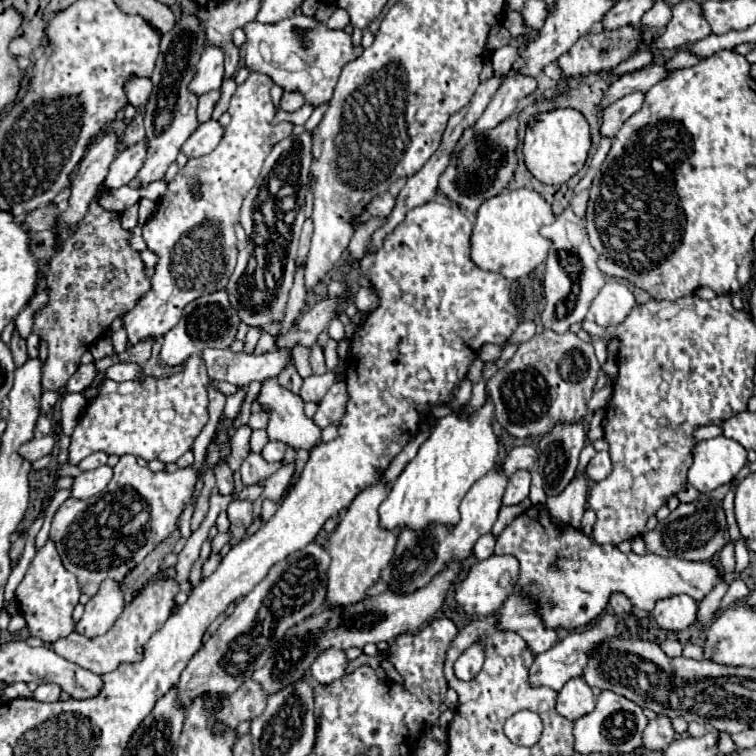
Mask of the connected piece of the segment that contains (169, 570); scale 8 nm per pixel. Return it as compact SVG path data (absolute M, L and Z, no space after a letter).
M167 566L161 572L163 572L163 578L145 586L143 592L129 606L123 608L121 616L117 618L113 628L105 636L99 636L97 640L85 640L85 636L77 636L77 632L73 632L65 640L53 642L53 650L61 658L65 658L73 664L79 664L81 668L91 670L99 676L103 676L107 672L113 672L119 664L141 662L145 644L165 624L165 620L171 616L171 606L173 606L173 600L175 600L177 592L179 592L179 584L175 580L175 568Z

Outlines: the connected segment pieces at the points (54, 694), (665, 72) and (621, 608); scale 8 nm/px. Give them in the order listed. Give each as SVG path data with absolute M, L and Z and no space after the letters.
M43 684L43 686L39 686L33 692L33 698L41 700L41 702L57 702L59 694L61 694L61 686L57 686L57 684Z
M653 64L649 68L641 68L637 72L631 72L631 74L625 74L621 76L617 82L613 82L609 86L609 90L605 92L605 98L603 98L603 106L607 108L609 104L613 104L615 100L631 94L631 92L647 92L653 84L665 80L667 76L671 74L669 68L665 68L665 64Z
M613 592L613 594L611 594L611 598L609 598L609 606L613 608L613 612L615 612L617 616L629 616L629 612L633 610L631 602L629 602L627 596L621 594L621 592Z

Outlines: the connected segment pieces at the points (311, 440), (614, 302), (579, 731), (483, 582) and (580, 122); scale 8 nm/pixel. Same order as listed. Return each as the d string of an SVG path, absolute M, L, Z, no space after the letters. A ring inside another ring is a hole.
M275 378L263 382L263 390L259 392L257 400L269 412L271 422L269 422L267 434L269 434L271 442L279 440L279 442L285 442L285 444L289 444L293 448L303 448L303 450L313 450L313 448L317 448L321 444L321 428L311 418L305 416L301 396L297 396L297 394L285 390L285 388L281 388Z
M607 282L597 294L597 298L591 302L585 318L597 322L603 328L617 326L629 316L635 304L637 302L633 298L633 292L625 284Z
M601 692L599 702L593 712L581 716L575 722L573 738L575 738L575 752L579 754L623 754L633 752L641 746L641 734L645 730L647 718L643 710L633 704L631 700L625 700L623 696L617 696L615 692ZM617 714L619 714L619 728L617 728Z
M489 556L483 562L477 562L475 566L471 566L467 578L459 584L459 588L455 590L455 600L463 606L463 610L469 616L487 616L497 612L503 602L509 598L509 594L513 594L515 586L519 580L519 560L515 556ZM501 578L507 578L507 582L499 582Z
M557 108L553 112L543 112L537 116L535 124L525 134L523 154L525 164L531 174L545 184L565 184L573 178L587 160L591 150L591 130L585 116L573 108Z

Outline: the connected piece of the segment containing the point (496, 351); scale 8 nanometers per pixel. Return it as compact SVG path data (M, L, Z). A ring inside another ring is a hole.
M485 344L481 350L479 350L479 358L483 362L497 362L503 354L503 346L497 346L497 344Z

